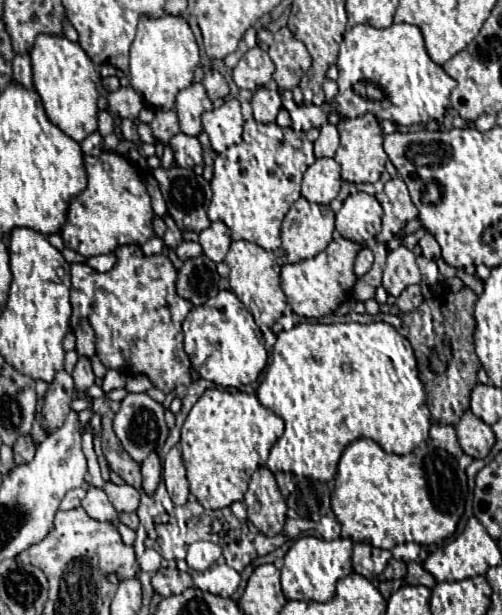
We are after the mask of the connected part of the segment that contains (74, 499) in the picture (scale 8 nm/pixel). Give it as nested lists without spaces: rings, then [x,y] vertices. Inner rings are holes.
[[[74,488],[74,490],[70,490],[62,499],[59,510],[66,511],[78,508],[82,504],[84,496],[86,496],[86,488]]]

